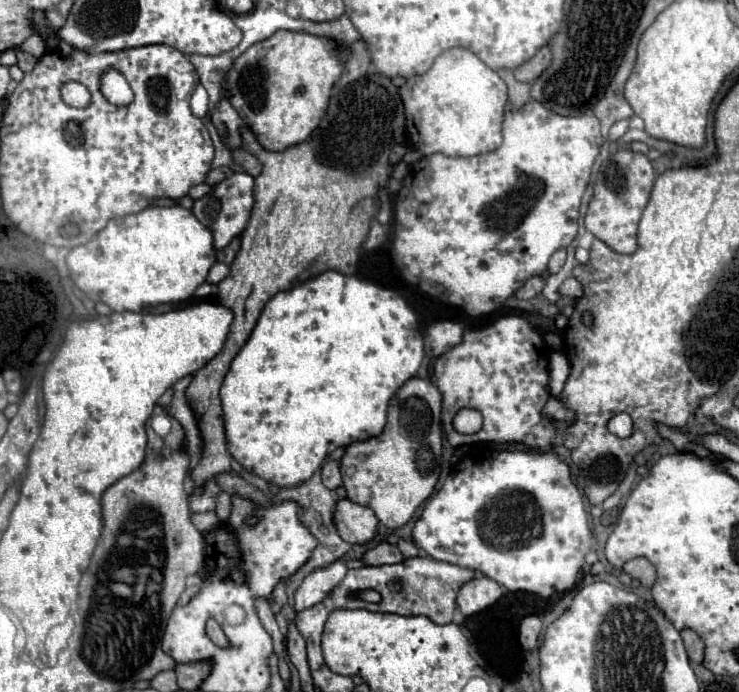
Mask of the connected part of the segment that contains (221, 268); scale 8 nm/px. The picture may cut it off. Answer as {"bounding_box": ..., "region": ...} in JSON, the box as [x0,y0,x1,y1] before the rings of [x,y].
{"bounding_box":[206,262,230,285],"region":[[[216,262],[210,269],[210,273],[208,273],[208,279],[206,279],[206,281],[208,281],[210,285],[216,285],[216,283],[220,283],[228,273],[230,273],[229,265]]]}

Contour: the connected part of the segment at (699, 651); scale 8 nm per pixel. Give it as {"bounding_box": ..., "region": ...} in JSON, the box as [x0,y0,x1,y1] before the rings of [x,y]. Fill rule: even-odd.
{"bounding_box":[680,629,704,663],"region":[[[684,629],[680,635],[684,639],[684,645],[686,645],[686,651],[690,655],[690,661],[702,663],[702,659],[704,659],[704,641],[690,629]]]}

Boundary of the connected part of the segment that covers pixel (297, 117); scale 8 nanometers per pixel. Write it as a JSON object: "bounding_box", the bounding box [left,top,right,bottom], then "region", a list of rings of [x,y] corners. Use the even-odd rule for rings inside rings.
{"bounding_box":[222,31,344,151],"region":[[[278,31],[234,61],[222,89],[264,149],[284,151],[286,147],[306,141],[318,127],[320,119],[326,115],[332,87],[344,69],[334,47],[336,43],[326,37]],[[262,47],[270,47],[270,53],[264,59],[258,59]]]}

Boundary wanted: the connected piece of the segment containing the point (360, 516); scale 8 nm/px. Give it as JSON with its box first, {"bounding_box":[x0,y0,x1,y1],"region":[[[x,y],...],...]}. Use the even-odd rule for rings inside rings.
{"bounding_box":[334,499,378,543],"region":[[[340,499],[334,509],[334,523],[338,535],[348,543],[366,543],[376,535],[378,519],[370,507],[352,503],[350,499]]]}

